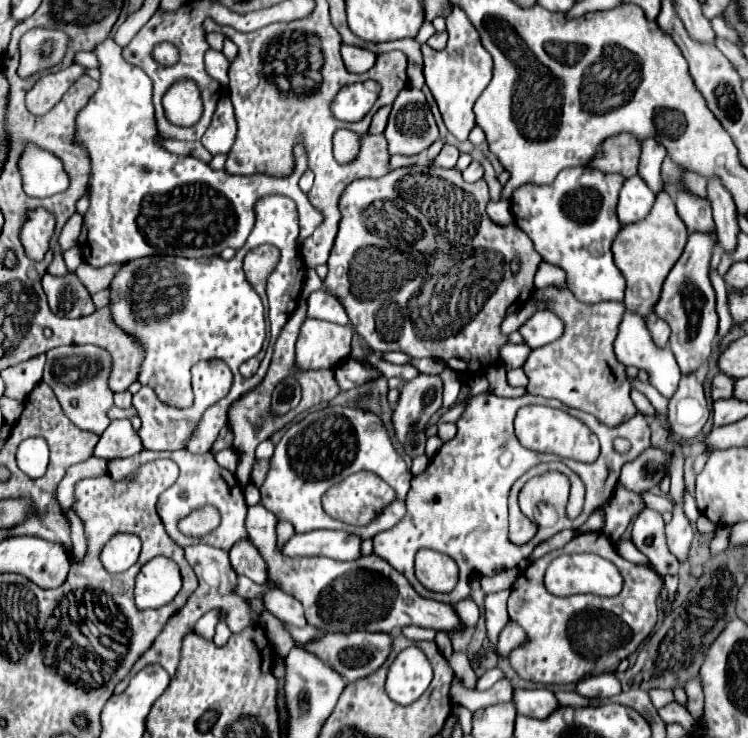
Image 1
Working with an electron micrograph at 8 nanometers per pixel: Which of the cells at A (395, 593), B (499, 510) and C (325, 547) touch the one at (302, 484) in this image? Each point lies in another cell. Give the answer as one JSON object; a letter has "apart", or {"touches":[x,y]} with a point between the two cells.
{"A":{"touches":[269,511]},"B":{"touches":[404,506]},"C":{"touches":[332,529]}}

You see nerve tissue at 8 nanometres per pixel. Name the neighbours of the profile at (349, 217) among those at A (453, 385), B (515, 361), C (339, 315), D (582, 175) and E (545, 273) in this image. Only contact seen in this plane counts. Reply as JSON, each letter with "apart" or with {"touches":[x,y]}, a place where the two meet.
{"A":{"touches":[453,370]},"B":{"touches":[499,350]},"C":{"touches":[340,302]},"D":{"touches":[529,239]},"E":{"touches":[534,275]}}

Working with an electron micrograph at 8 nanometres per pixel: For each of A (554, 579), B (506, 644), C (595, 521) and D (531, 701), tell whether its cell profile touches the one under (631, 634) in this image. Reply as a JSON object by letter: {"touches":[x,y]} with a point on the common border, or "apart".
{"A":{"touches":[587,592]},"B":{"touches":[523,631]},"C":{"touches":[590,532]},"D":{"touches":[540,685]}}

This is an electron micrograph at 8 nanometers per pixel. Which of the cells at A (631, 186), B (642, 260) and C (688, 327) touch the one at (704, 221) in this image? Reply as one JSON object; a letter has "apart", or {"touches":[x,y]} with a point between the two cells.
{"A":"apart","B":{"touches":[679,215]},"C":{"touches":[701,232]}}

